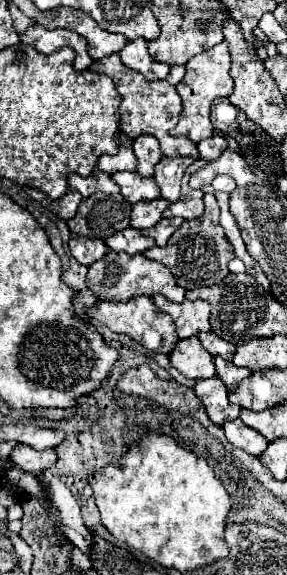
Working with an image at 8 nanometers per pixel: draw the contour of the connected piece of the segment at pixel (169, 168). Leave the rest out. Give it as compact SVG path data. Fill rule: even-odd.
M164 157L164 159L156 165L154 179L156 179L156 183L158 183L164 199L170 199L172 203L180 199L182 175L184 175L184 171L186 171L194 161L196 161L194 157L174 157L174 159Z

